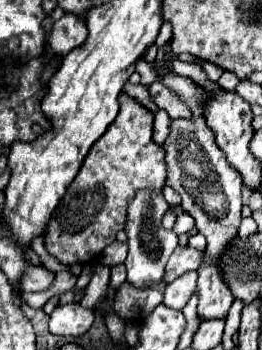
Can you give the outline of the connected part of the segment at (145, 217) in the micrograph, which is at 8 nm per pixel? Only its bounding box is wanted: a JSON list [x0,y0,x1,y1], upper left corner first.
[125,193,177,289]

